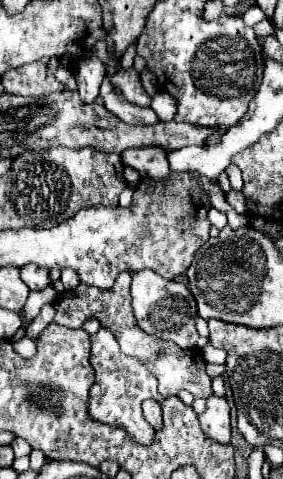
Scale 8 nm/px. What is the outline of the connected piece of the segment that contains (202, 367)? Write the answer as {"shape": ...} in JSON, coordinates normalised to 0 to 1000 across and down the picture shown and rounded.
{"shape":[[[431,566],[410,578],[403,599],[382,603],[382,608],[311,599],[311,595],[283,591],[269,603],[226,608],[219,616],[205,616],[205,624],[184,637],[191,649],[198,649],[191,666],[212,678],[297,678],[325,662],[346,666],[367,687],[403,695],[410,712],[431,724],[431,737],[495,749],[523,766],[523,775],[558,791],[558,816],[580,816],[587,825],[629,825],[643,812],[678,816],[686,829],[721,829],[721,833],[756,825],[749,787],[735,787],[735,779],[728,779],[728,754],[721,754],[714,733],[700,733],[700,729],[657,733],[657,729],[643,729],[643,724],[629,724],[615,716],[572,712],[558,704],[537,704],[537,699],[523,699],[516,691],[502,691],[488,683],[481,662],[466,653],[459,591],[466,591],[466,570],[459,566]]]}

